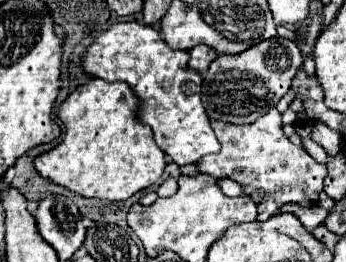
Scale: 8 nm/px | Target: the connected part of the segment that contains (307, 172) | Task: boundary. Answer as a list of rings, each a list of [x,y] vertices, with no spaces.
[[[268,110],[268,114],[260,116],[252,124],[236,126],[214,120],[212,130],[220,142],[220,152],[204,156],[198,162],[200,174],[210,174],[214,178],[230,178],[242,186],[242,194],[252,196],[254,192],[262,192],[262,200],[258,202],[258,220],[268,220],[278,214],[284,204],[298,204],[302,208],[310,208],[318,204],[318,194],[322,192],[326,178],[326,164],[316,162],[304,148],[294,146],[286,134],[282,132],[280,112]]]

